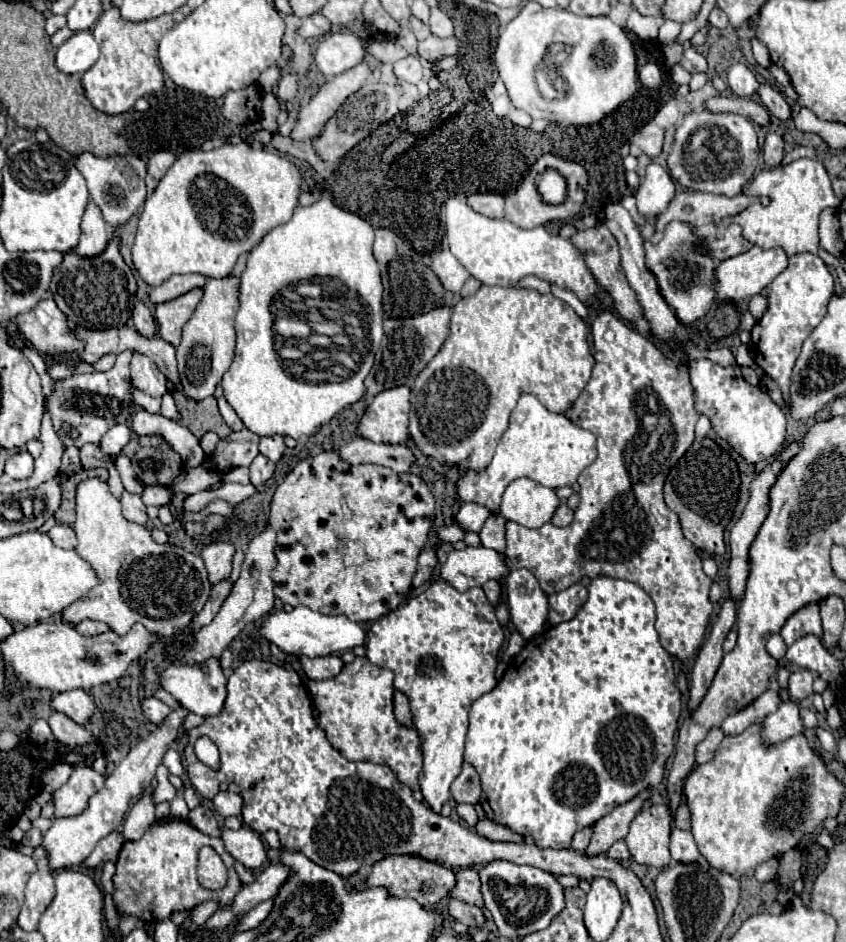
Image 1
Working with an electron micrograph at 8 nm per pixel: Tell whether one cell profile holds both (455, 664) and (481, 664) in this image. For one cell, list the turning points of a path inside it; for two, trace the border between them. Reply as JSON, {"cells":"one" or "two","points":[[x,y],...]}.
{"cells":"one","points":[[468,658]]}

